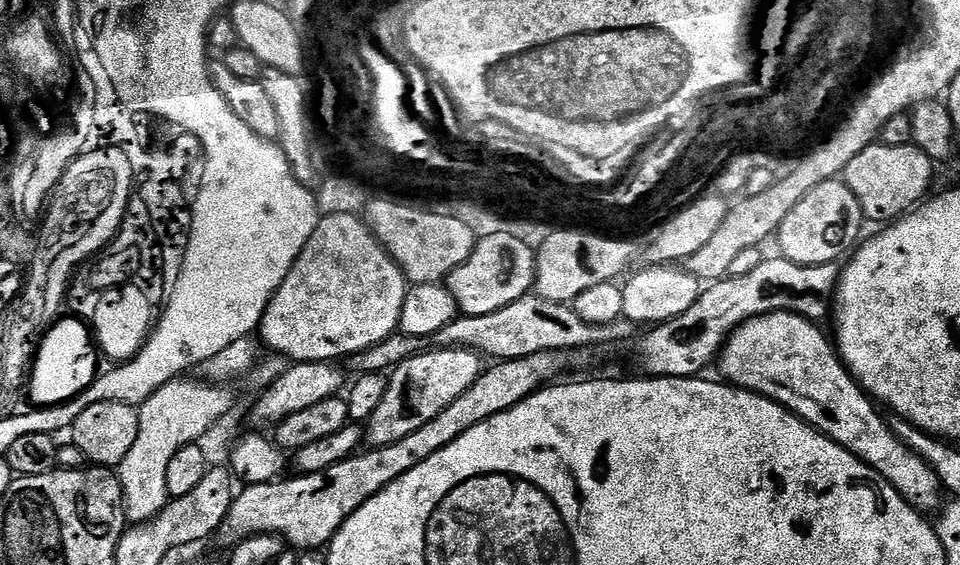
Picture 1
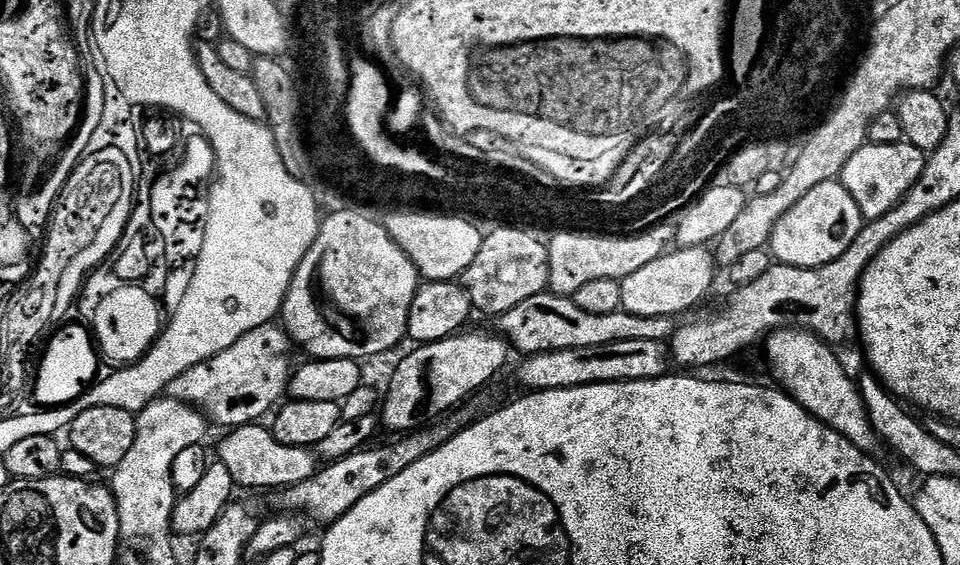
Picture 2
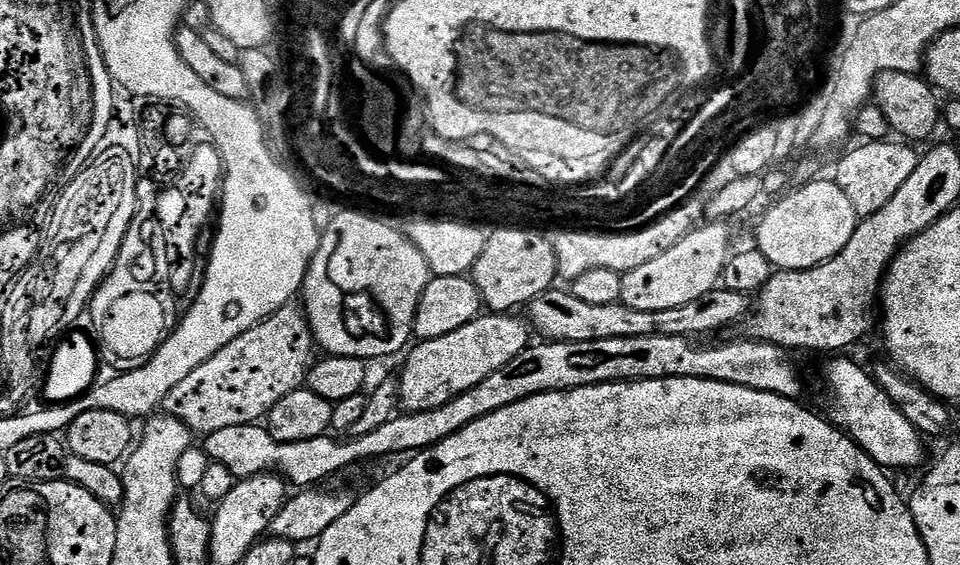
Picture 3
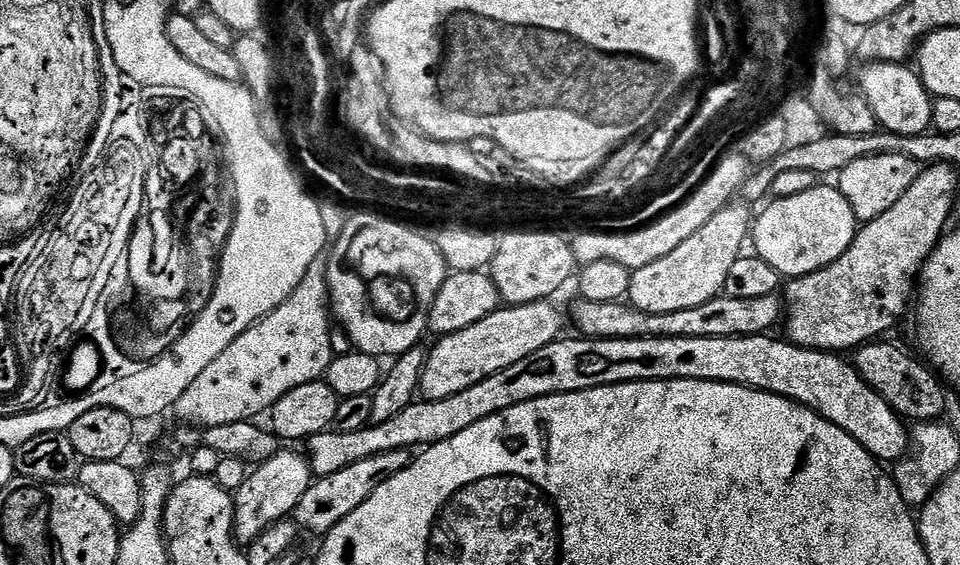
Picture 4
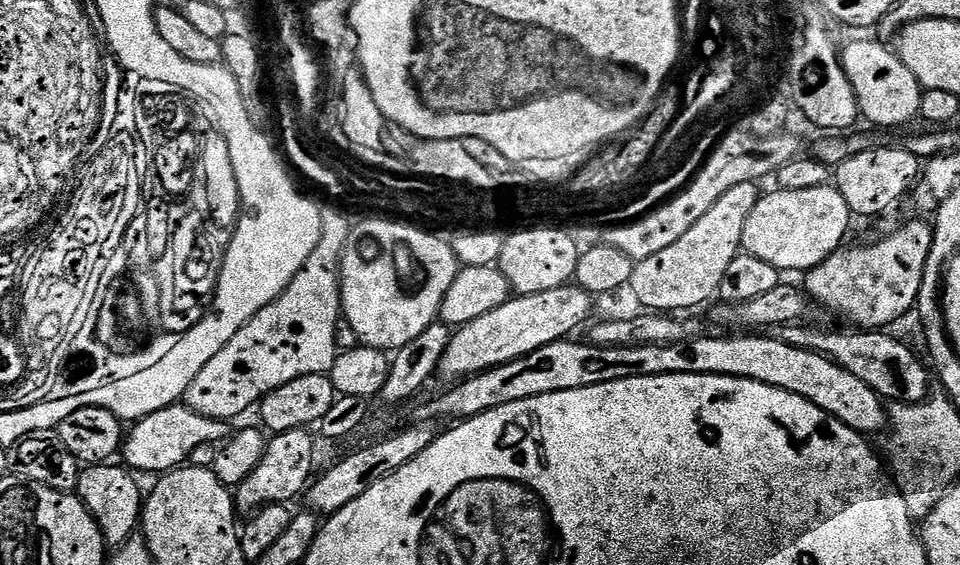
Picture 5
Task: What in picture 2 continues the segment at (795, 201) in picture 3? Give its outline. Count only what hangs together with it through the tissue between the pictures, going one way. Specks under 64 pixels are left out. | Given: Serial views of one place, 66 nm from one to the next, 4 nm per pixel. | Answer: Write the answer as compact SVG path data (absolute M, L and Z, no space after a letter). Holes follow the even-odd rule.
M827 180L822 182L822 186L814 186L814 190L810 190L806 198L802 198L802 202L798 202L798 206L791 208L774 226L770 252L781 264L817 268L846 254L850 242L858 238L865 223L858 202L850 198L844 185L836 180Z

